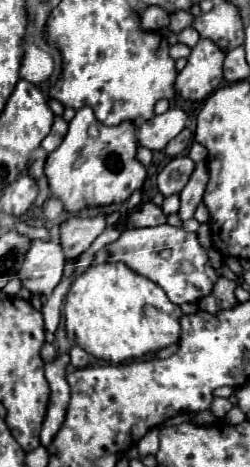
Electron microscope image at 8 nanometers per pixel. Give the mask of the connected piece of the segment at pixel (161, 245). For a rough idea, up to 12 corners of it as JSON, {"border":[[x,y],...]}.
{"border":[[124,229],[108,245],[166,291],[196,303],[218,279],[196,233]]}

